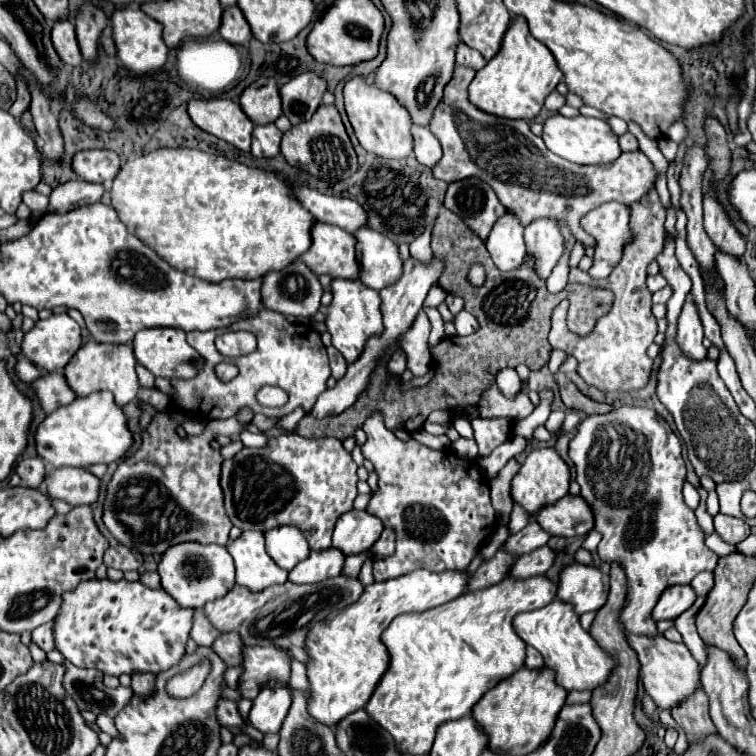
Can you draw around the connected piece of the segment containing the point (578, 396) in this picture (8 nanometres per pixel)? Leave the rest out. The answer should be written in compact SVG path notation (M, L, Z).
M556 374L556 380L560 384L560 396L564 400L564 404L572 410L580 410L580 412L586 412L586 414L606 414L612 410L610 404L600 404L600 402L594 402L590 400L588 396L584 396L574 382L570 382L568 376L564 374Z

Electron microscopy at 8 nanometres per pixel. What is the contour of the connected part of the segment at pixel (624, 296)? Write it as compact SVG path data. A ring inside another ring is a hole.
M656 190L648 192L642 200L630 206L630 224L632 224L632 244L624 244L624 258L612 270L612 274L604 280L592 280L592 286L608 288L614 292L614 304L608 314L604 314L594 330L588 336L578 336L568 330L566 314L568 314L568 300L562 300L552 312L552 330L550 330L550 344L552 348L564 350L566 354L578 360L578 374L584 378L588 386L594 386L602 392L614 390L640 390L648 384L654 360L646 354L648 346L654 342L658 334L656 318L652 314L652 294L646 290L646 268L648 264L662 252L666 230L664 218L666 210L660 204Z

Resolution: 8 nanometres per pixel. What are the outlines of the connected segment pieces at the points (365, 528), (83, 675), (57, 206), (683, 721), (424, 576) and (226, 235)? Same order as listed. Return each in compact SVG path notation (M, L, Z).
M352 510L336 522L332 546L340 548L344 554L362 554L378 540L382 530L384 526L376 516L364 510Z
M64 660L62 664L66 668L64 688L68 696L74 698L80 710L90 710L96 716L98 714L116 716L132 696L130 688L104 686L102 676L100 672L96 672L96 668L76 668L74 664L68 664L68 660Z
M70 180L60 184L50 194L50 212L70 212L84 204L94 204L102 200L106 188L102 184L92 184L86 180Z
M698 686L692 698L688 698L682 706L672 710L672 718L686 732L688 744L692 744L692 740L700 740L700 736L708 736L708 734L718 736L716 726L712 724L712 718L708 714L708 698L702 686Z
M408 572L408 576L400 576L396 580L386 580L386 582L374 582L366 586L364 594L360 596L358 602L350 604L348 608L336 612L330 620L326 618L324 622L318 622L306 636L306 646L310 654L310 664L308 664L308 680L310 680L310 704L308 710L310 714L320 720L322 724L336 726L346 714L352 714L360 708L366 706L370 700L376 684L384 676L390 664L388 650L384 648L380 636L382 632L390 626L390 622L406 612L424 612L434 606L440 606L444 602L450 602L452 598L458 598L460 594L466 592L470 574L468 572L442 572L436 576L436 572Z
M188 148L152 150L132 162L124 162L112 184L112 206L128 232L148 244L162 260L174 268L196 274L206 282L226 278L254 280L266 272L286 268L302 256L312 244L312 228L316 218L300 208L300 200L292 196L292 182L274 170L250 168L236 160Z

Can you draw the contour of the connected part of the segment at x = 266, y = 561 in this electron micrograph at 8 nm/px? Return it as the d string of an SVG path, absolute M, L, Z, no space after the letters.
M242 532L232 544L226 546L226 550L234 558L236 584L242 584L252 592L260 592L288 580L288 572L278 568L268 556L264 534L260 532Z

